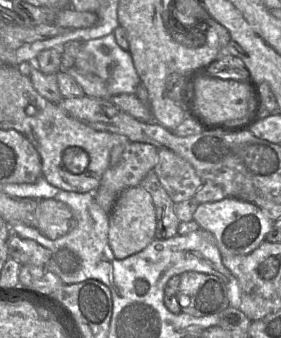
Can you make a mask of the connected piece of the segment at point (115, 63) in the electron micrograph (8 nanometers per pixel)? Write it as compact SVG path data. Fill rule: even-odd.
M114 33L85 41L84 45L94 58L95 74L107 83L110 98L123 93L136 93L140 78L133 58L129 51L118 45ZM103 47L109 49L107 54L102 51Z

